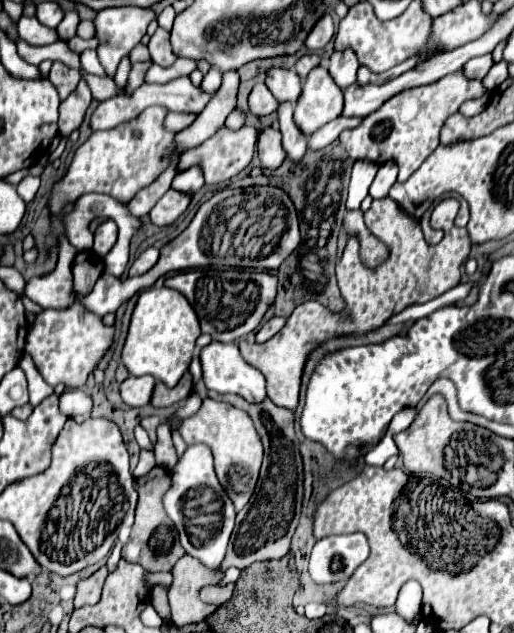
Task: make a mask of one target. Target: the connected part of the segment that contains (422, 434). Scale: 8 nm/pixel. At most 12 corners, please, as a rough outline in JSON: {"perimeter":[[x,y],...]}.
{"perimeter":[[433,395],[395,437],[405,473],[451,478],[443,449],[463,431]]}

